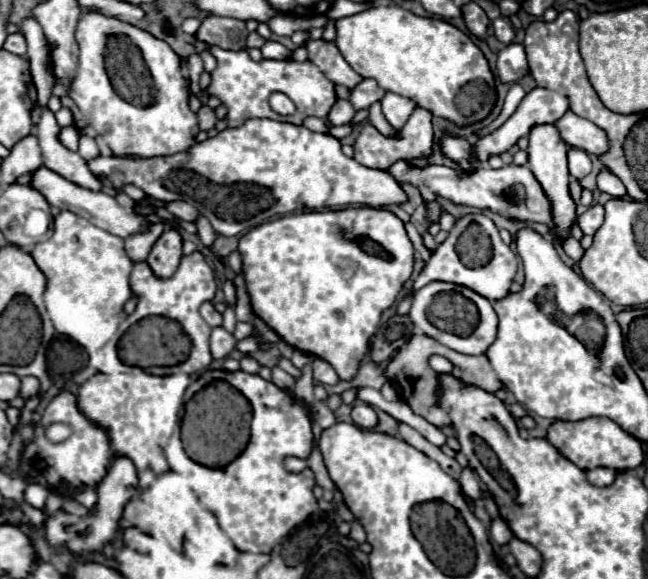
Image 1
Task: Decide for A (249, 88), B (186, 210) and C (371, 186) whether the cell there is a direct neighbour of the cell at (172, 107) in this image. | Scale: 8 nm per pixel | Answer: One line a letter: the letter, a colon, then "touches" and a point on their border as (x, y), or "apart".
A: apart
B: apart
C: touches (154, 156)

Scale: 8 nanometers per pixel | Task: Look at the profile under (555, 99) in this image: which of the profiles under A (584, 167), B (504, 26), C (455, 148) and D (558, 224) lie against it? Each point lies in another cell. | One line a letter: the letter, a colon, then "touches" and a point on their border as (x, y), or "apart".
A: apart
B: apart
C: touches (471, 154)
D: touches (539, 125)

